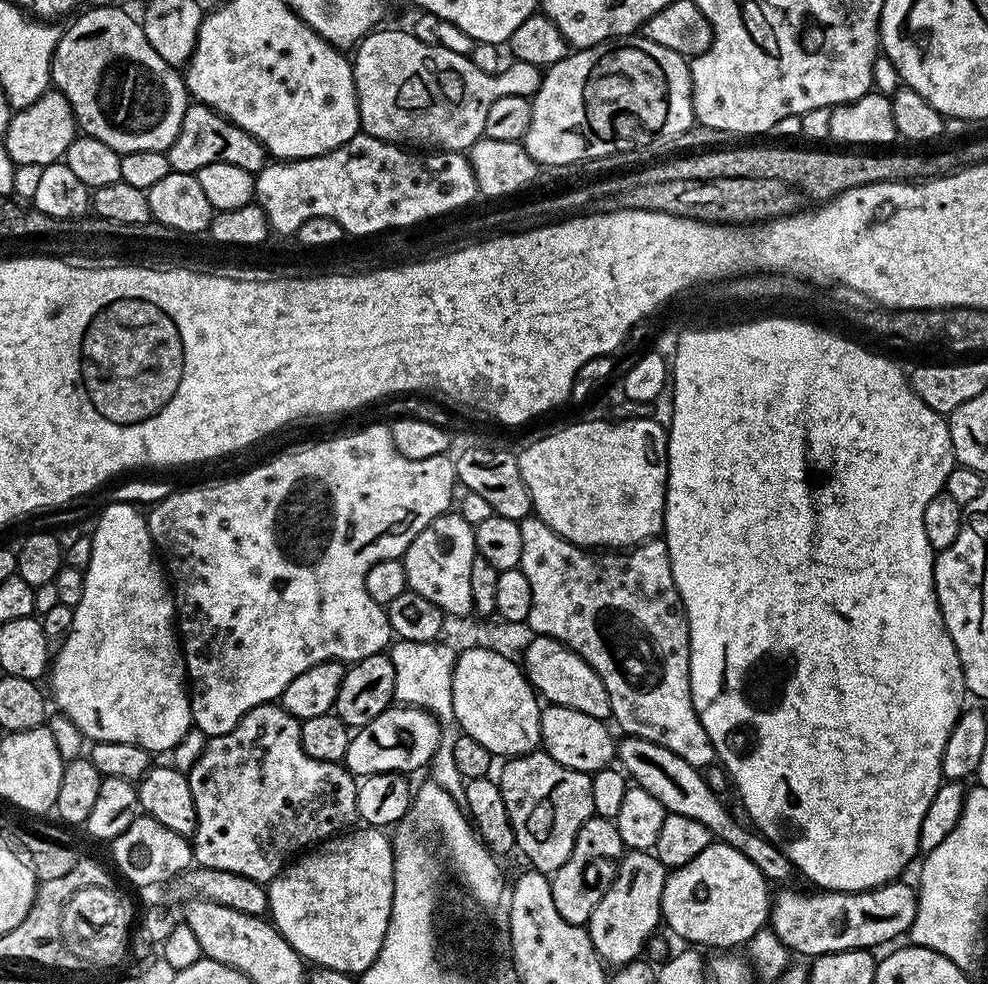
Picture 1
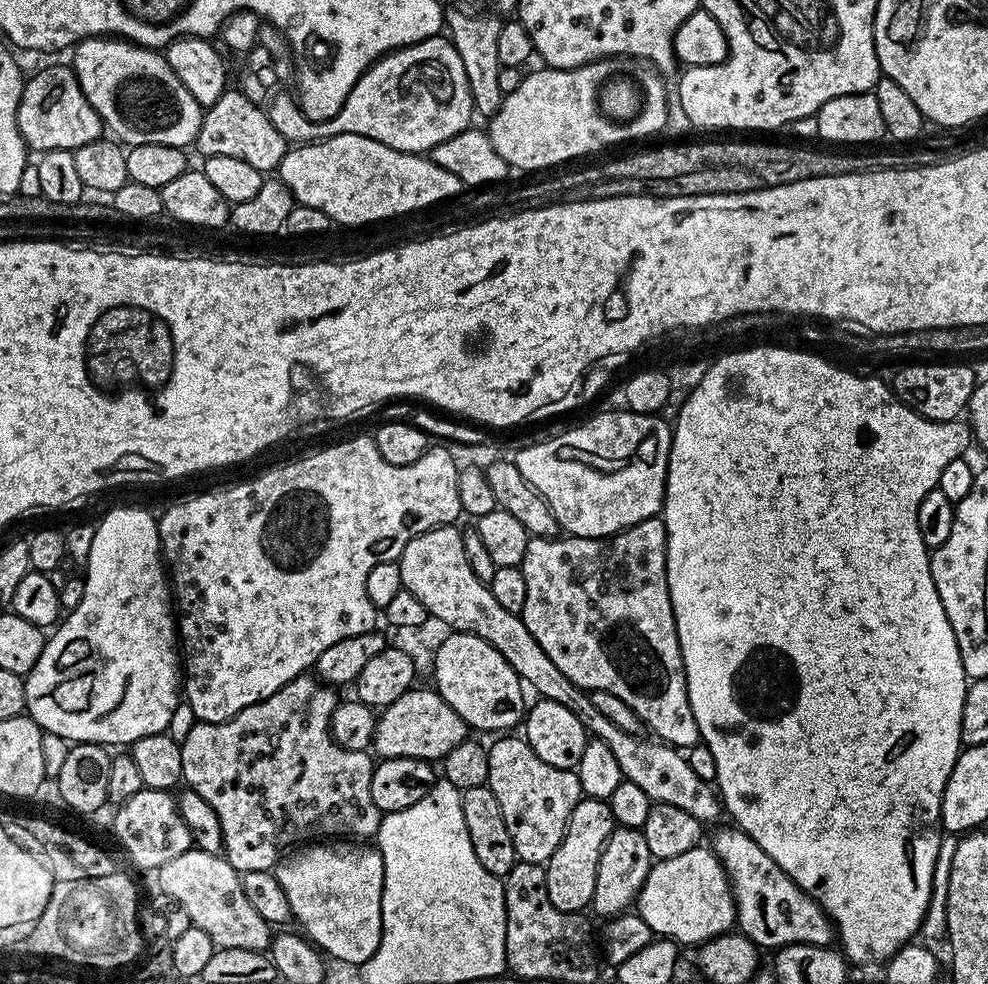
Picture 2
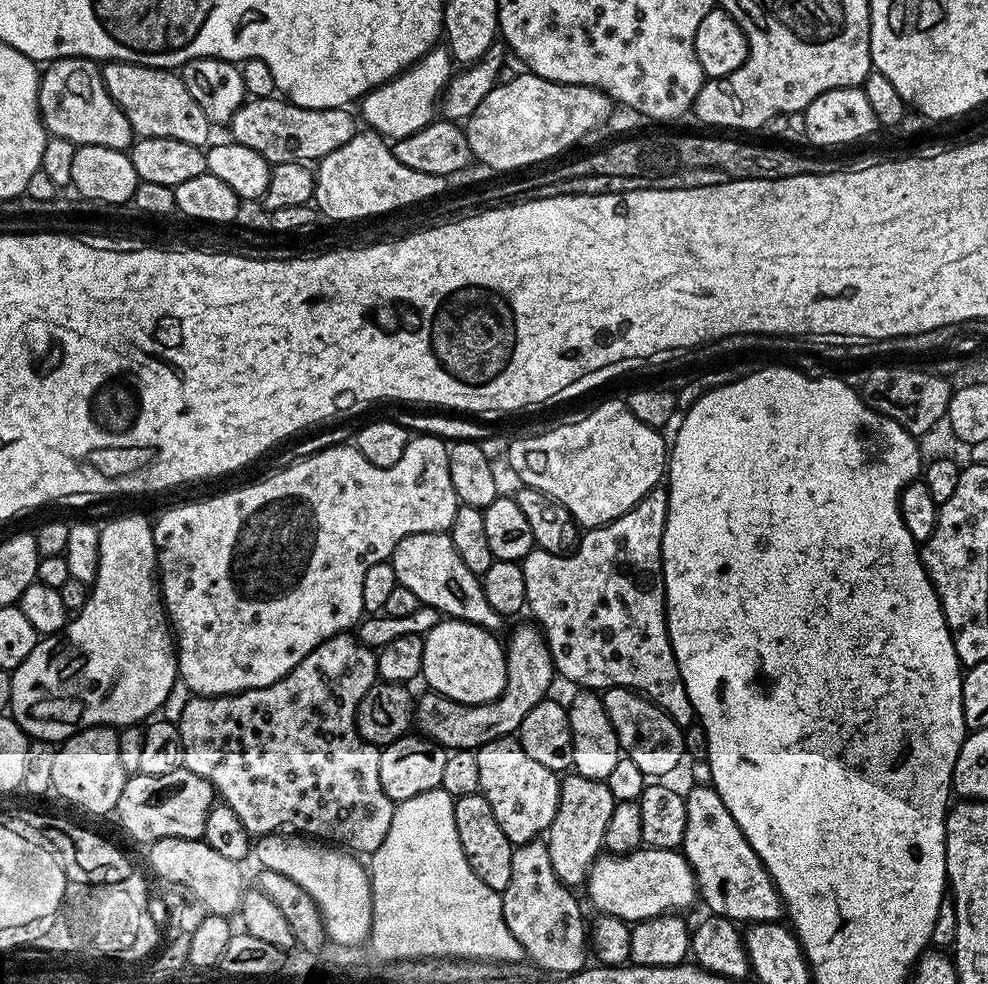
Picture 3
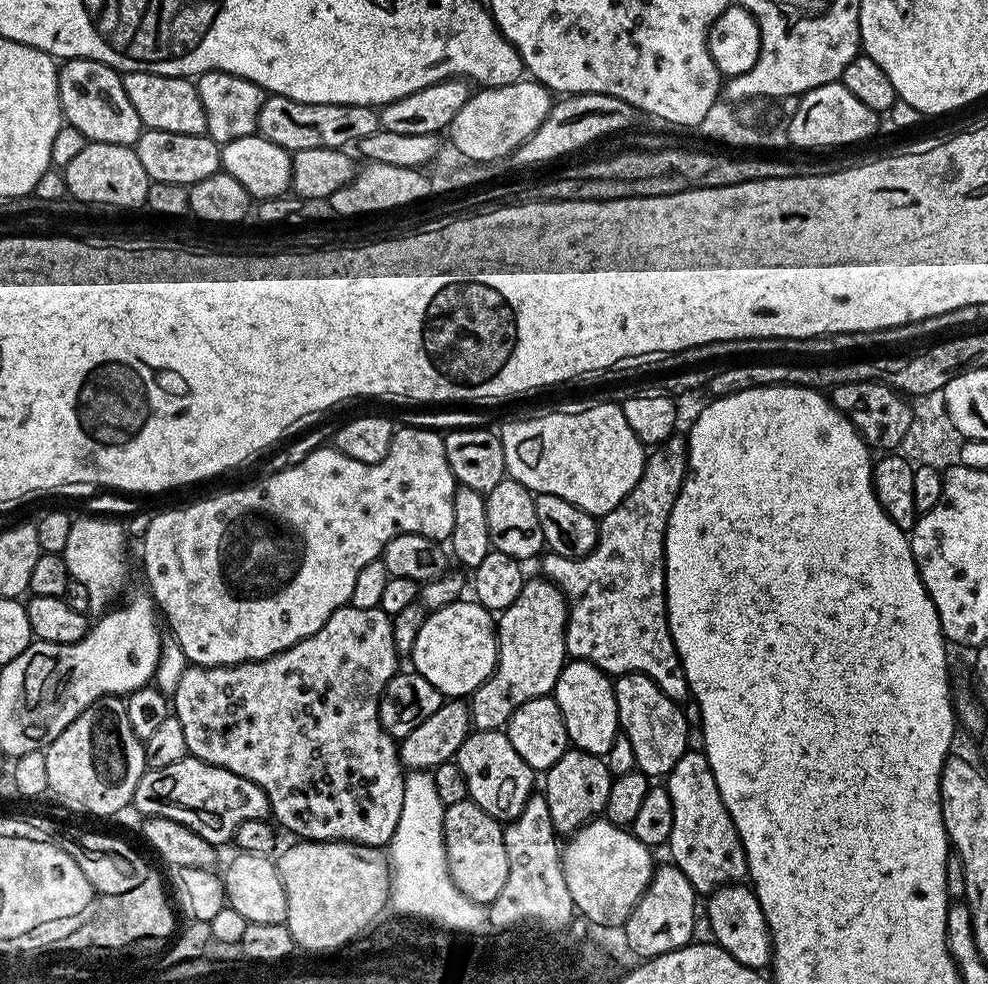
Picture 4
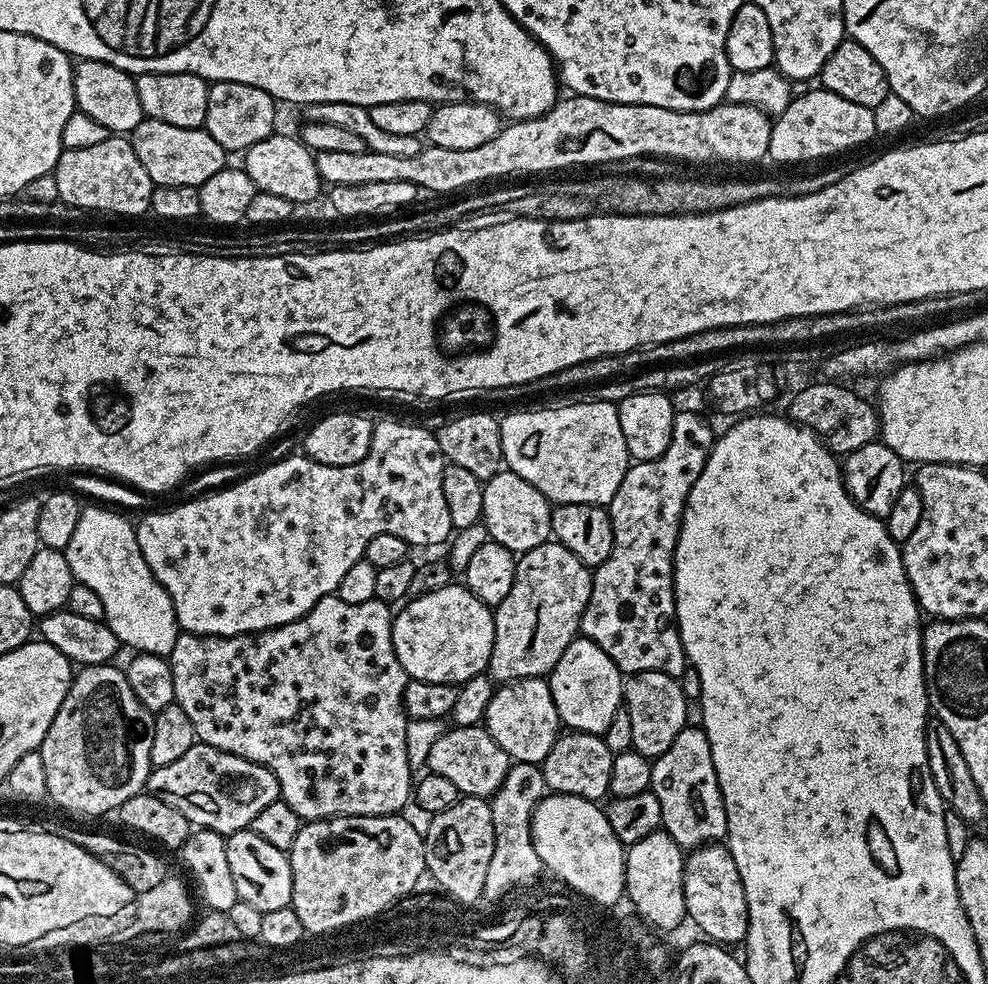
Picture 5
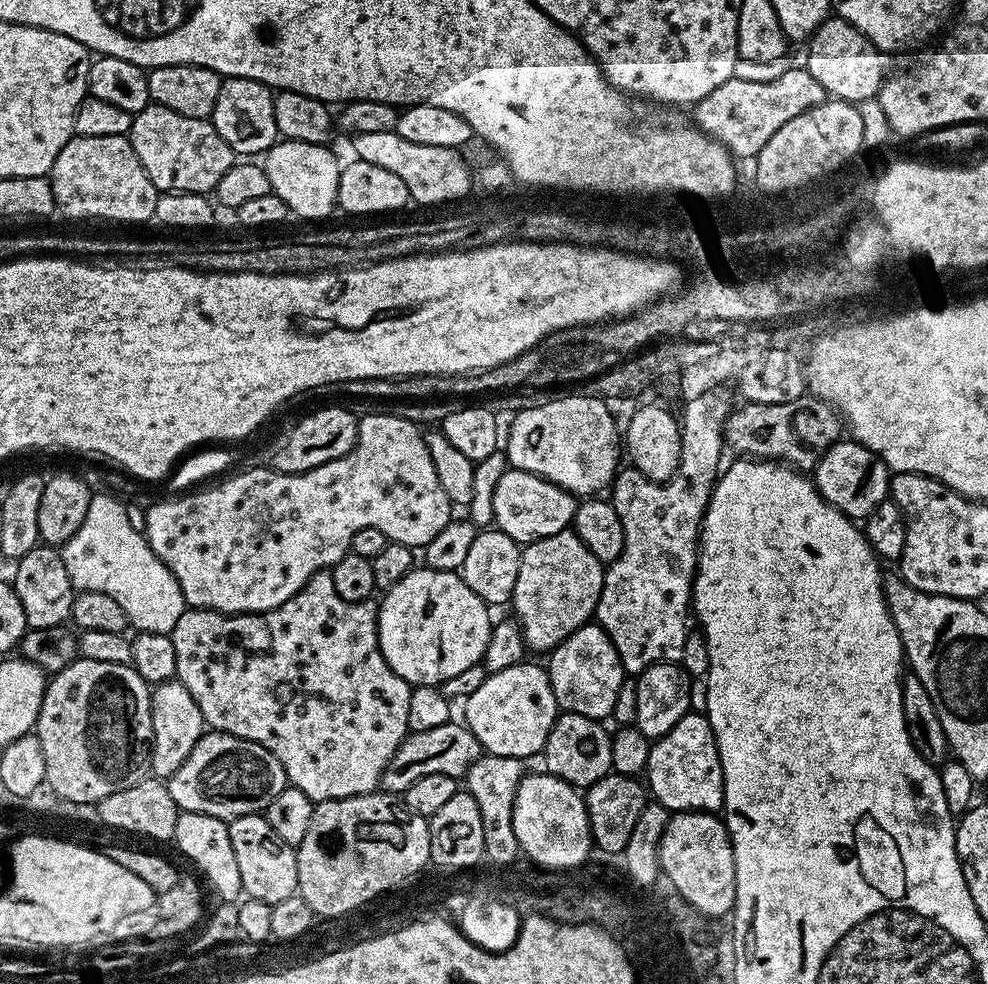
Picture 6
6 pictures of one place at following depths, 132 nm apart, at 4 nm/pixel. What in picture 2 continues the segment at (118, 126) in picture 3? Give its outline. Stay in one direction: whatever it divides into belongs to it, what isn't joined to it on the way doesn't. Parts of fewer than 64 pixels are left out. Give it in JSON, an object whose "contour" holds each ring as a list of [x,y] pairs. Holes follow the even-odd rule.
{"contour":[[[67,63],[52,64],[25,79],[16,121],[25,145],[36,154],[50,150],[72,152],[101,139],[105,131],[104,123],[98,118],[94,106],[86,102],[86,94],[82,94],[82,86],[78,86],[78,78]]]}

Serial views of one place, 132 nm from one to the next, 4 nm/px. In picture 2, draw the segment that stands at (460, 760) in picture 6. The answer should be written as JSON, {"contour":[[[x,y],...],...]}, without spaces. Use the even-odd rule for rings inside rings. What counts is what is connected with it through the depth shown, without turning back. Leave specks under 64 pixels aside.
{"contour":[[[504,734],[493,744],[487,745],[490,758],[490,774],[487,787],[498,798],[498,806],[502,806],[502,818],[506,818],[506,830],[510,830],[510,838],[514,838],[514,850],[517,861],[525,864],[547,865],[548,860],[558,850],[568,825],[574,806],[582,798],[580,777],[571,768],[555,768],[550,762],[542,762],[538,754],[528,744],[528,741],[516,734]]]}

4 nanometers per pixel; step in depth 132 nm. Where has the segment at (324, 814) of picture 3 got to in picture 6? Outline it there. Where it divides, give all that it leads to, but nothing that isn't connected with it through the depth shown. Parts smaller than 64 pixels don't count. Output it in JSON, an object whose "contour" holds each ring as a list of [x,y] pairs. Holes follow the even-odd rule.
{"contour":[[[331,571],[315,572],[282,606],[269,612],[249,612],[247,614],[229,614],[216,612],[213,608],[188,608],[181,611],[178,622],[172,625],[170,635],[174,642],[174,658],[176,659],[175,679],[190,690],[194,702],[198,702],[198,710],[202,710],[205,725],[211,731],[234,734],[238,738],[246,738],[250,742],[258,742],[258,746],[266,746],[278,762],[282,762],[282,770],[286,774],[289,785],[313,802],[333,800],[334,798],[350,798],[358,794],[375,792],[380,788],[380,775],[386,770],[390,758],[398,750],[398,746],[408,735],[408,719],[410,718],[410,694],[413,685],[406,683],[382,658],[382,650],[378,642],[378,622],[375,599],[362,602],[346,602],[346,598],[338,598],[338,590],[334,590],[334,578]]]}

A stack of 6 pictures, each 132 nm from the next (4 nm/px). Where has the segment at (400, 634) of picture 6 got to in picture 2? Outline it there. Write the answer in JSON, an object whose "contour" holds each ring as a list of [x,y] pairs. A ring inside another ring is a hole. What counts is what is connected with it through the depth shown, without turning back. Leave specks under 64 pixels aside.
{"contour":[[[453,631],[452,636],[448,636],[436,648],[436,681],[434,687],[440,693],[441,698],[468,723],[469,729],[480,732],[496,732],[492,734],[504,734],[521,723],[526,715],[526,703],[524,704],[525,685],[520,679],[520,675],[513,670],[510,662],[494,650],[487,640],[478,638],[475,632]]]}

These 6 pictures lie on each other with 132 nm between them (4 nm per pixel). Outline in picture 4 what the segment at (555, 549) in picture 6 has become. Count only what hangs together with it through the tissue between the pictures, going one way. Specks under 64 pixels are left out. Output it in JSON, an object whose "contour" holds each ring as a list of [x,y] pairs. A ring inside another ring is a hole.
{"contour":[[[547,578],[540,580],[525,579],[522,594],[510,602],[505,612],[499,613],[496,629],[496,668],[478,686],[478,690],[470,697],[468,709],[472,715],[472,727],[478,732],[495,732],[503,729],[508,720],[522,706],[522,702],[530,702],[534,698],[552,696],[556,691],[558,674],[562,674],[568,651],[564,631],[568,625],[568,601],[564,599],[559,584],[552,583]]]}

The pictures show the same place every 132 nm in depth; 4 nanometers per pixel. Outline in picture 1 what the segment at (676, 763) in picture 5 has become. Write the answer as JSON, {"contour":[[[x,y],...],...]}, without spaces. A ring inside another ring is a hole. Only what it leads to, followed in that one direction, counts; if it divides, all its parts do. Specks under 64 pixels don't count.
{"contour":[[[893,882],[871,888],[865,892],[829,892],[827,890],[808,890],[812,892],[795,892],[792,886],[771,897],[770,900],[770,929],[784,943],[789,953],[800,958],[815,958],[834,954],[835,952],[849,952],[850,950],[876,950],[879,944],[888,944],[891,940],[903,937],[911,929],[915,914],[918,913],[917,889],[911,884]]]}

